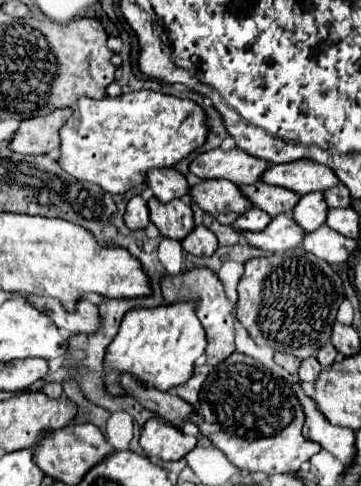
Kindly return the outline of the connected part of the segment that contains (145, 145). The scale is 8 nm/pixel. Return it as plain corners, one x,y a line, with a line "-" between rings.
133,91
119,97
89,99
81,97
69,121
61,127
61,157
59,165
79,181
97,183
109,193
125,193
145,183
149,169
157,165
173,167
189,153
199,149
209,135
205,111
189,99
177,99
159,91

